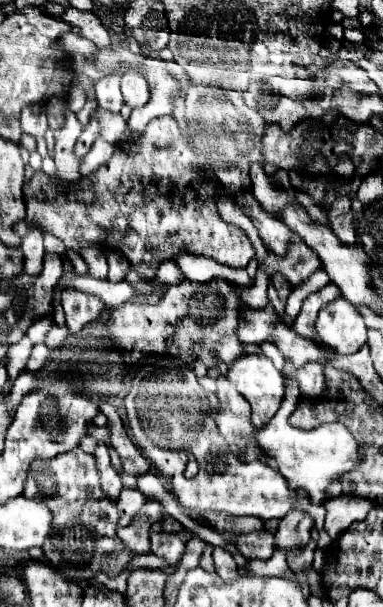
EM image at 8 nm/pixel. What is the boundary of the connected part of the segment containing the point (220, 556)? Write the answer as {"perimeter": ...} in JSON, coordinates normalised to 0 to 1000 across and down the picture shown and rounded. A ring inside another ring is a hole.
{"perimeter":[[[559,903],[559,909],[554,909],[554,916],[559,916],[559,929],[564,929],[564,942],[580,949],[580,952],[590,952],[590,939],[616,939],[616,926],[611,926],[611,919],[601,916],[601,909],[590,909],[585,903]]]}

